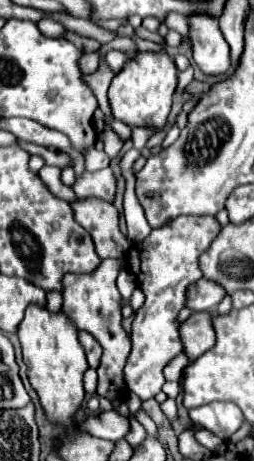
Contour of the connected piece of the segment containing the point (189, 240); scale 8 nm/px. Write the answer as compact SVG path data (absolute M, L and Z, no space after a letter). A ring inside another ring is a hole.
M213 215L175 217L171 223L153 229L141 243L133 245L133 249L139 251L139 267L133 267L133 257L129 251L127 269L137 277L137 287L143 291L145 303L135 311L131 335L133 349L123 373L127 389L141 399L151 399L161 391L165 383L163 367L183 351L177 315L185 307L187 287L203 277L199 269L199 255L207 251L219 231L221 225Z

